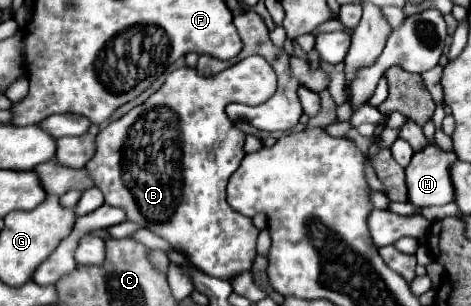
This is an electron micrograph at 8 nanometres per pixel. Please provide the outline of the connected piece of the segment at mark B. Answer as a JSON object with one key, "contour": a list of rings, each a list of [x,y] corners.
{"contour":[[[261,56],[239,60],[213,78],[199,76],[195,68],[177,68],[167,76],[163,86],[151,94],[151,98],[131,108],[125,116],[113,120],[97,134],[95,154],[85,164],[85,170],[91,174],[95,186],[103,192],[105,204],[123,208],[127,212],[127,220],[167,240],[173,250],[185,254],[185,258],[201,272],[231,282],[235,276],[251,268],[259,230],[249,216],[235,212],[225,200],[227,180],[239,168],[245,156],[245,132],[241,132],[229,120],[225,106],[229,102],[256,106],[265,102],[275,90],[275,72]]]}

